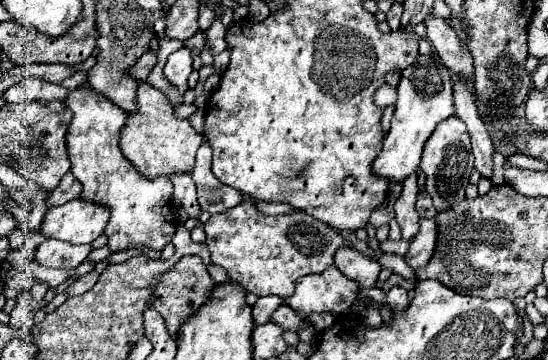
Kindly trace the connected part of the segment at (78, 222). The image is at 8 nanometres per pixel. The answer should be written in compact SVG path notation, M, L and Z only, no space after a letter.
M76 199L48 209L42 221L42 235L74 245L84 245L92 243L104 233L108 219L110 213L102 205Z

